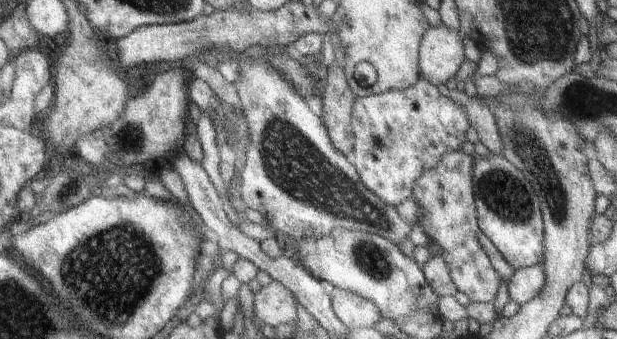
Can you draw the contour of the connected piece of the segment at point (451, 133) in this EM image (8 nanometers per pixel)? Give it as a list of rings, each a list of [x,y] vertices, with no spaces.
[[[422,75],[409,88],[359,97],[351,111],[353,146],[351,164],[357,169],[362,183],[384,203],[397,206],[411,196],[413,183],[425,171],[438,165],[447,151],[460,150],[470,127],[465,111]]]

